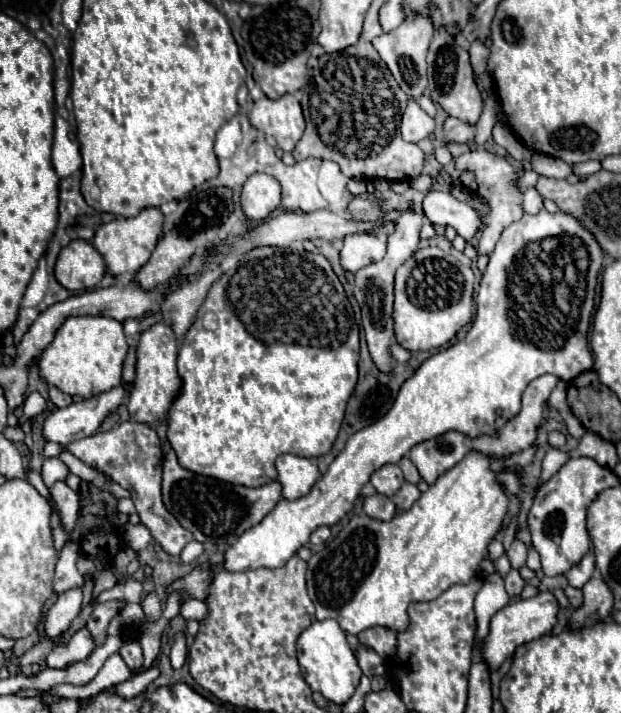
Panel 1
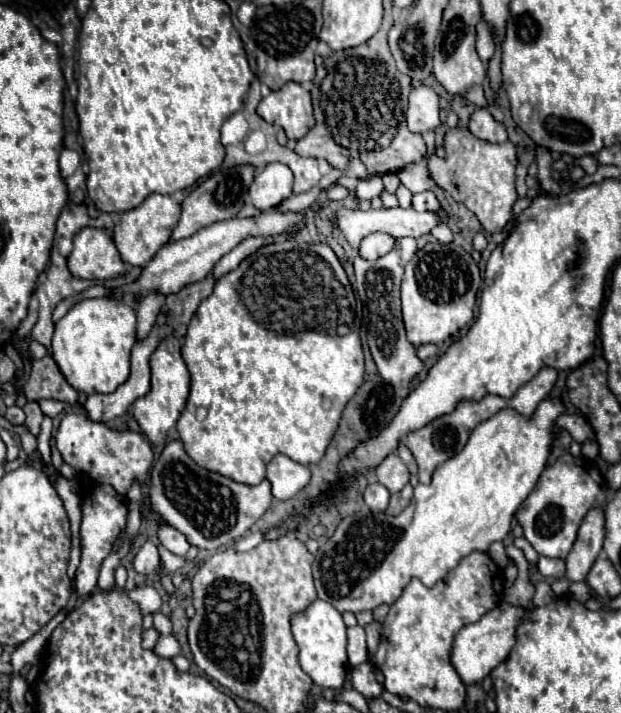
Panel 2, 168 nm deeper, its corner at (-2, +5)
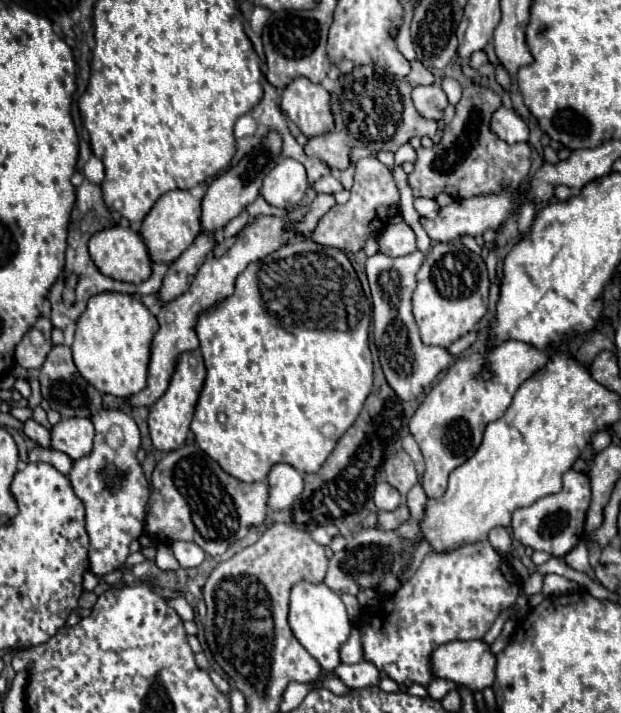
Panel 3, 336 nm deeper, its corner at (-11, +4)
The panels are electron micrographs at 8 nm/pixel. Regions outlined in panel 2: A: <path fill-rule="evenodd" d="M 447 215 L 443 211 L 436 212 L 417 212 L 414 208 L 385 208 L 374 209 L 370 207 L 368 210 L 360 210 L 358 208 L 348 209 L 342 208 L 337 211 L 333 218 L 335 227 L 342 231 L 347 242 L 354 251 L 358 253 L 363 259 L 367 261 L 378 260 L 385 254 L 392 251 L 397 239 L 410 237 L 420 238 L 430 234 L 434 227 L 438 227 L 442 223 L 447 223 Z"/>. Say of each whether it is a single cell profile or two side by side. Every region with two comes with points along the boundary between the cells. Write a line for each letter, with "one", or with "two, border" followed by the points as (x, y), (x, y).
A: two, border (396, 239), (386, 231), (372, 231), (361, 241), (358, 252)

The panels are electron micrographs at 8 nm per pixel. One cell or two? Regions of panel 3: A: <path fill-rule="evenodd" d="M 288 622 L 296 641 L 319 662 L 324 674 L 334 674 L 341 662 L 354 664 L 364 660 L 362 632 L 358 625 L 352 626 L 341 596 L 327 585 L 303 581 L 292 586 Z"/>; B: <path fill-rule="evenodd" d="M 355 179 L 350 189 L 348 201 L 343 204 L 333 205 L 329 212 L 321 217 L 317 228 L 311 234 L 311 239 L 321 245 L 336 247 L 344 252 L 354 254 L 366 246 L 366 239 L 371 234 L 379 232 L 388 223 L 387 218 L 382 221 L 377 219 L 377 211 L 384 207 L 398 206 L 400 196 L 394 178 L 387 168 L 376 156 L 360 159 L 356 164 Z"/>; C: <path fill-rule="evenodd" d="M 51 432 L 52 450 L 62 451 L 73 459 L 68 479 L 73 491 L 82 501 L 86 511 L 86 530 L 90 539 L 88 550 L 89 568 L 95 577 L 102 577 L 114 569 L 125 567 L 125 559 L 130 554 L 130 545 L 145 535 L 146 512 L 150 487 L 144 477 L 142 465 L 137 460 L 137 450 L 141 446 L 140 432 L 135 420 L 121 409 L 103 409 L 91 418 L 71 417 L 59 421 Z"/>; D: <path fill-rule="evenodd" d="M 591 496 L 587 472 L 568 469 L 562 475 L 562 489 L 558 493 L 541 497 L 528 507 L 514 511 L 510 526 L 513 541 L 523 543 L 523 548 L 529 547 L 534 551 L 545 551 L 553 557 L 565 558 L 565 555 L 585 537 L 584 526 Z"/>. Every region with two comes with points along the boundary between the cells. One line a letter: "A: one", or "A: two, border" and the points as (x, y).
A: two, border (352, 626), (349, 636), (340, 646), (339, 655), (342, 661)
B: one
C: two, border (91, 418), (94, 429), (91, 449), (84, 456), (73, 461)
D: one

